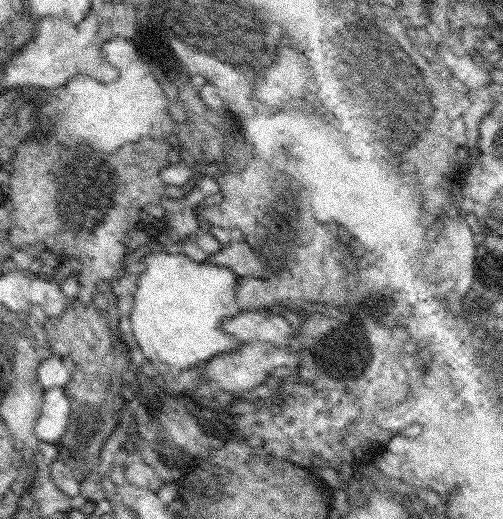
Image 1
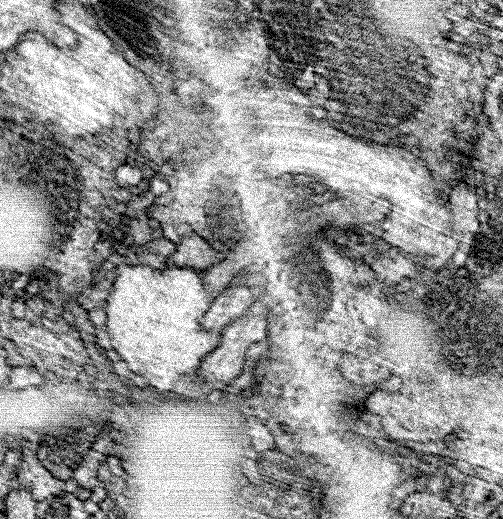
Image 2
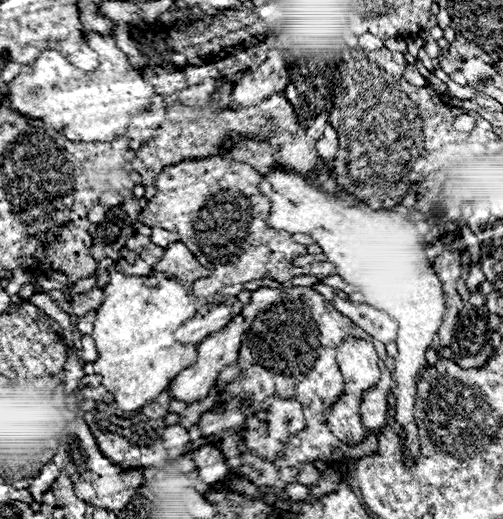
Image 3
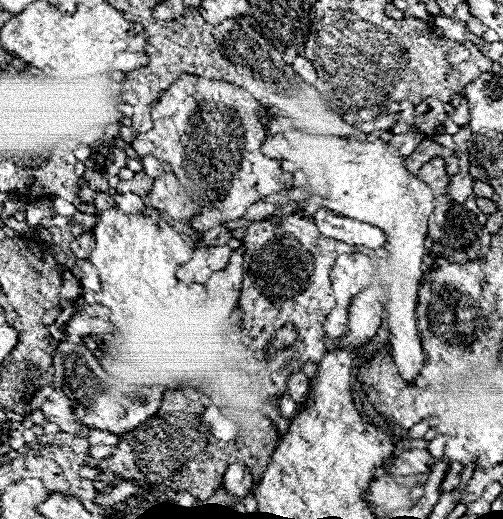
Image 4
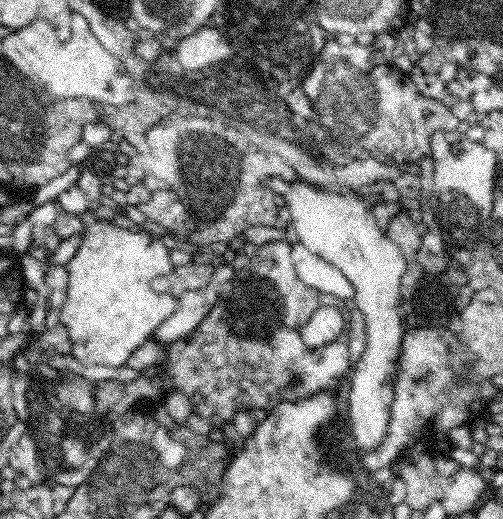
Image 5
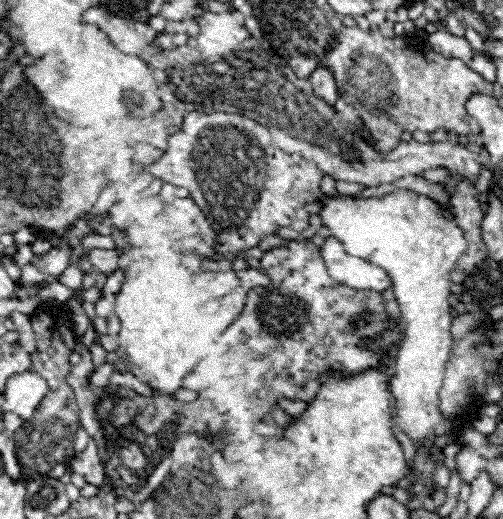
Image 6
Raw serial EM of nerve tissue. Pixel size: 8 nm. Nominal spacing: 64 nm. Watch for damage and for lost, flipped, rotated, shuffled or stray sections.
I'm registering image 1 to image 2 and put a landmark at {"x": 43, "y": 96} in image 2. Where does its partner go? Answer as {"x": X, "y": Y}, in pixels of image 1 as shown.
{"x": 87, "y": 120}

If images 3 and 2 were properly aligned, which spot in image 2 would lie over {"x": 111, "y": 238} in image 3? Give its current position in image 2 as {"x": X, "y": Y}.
{"x": 119, "y": 235}

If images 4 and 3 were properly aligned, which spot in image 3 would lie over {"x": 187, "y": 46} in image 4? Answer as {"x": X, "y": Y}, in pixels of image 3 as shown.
{"x": 203, "y": 125}

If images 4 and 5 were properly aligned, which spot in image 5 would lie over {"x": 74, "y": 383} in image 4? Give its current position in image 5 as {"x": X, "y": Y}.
{"x": 36, "y": 429}

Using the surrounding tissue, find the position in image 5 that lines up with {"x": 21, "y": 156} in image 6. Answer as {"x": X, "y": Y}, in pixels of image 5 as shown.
{"x": 0, "y": 112}

